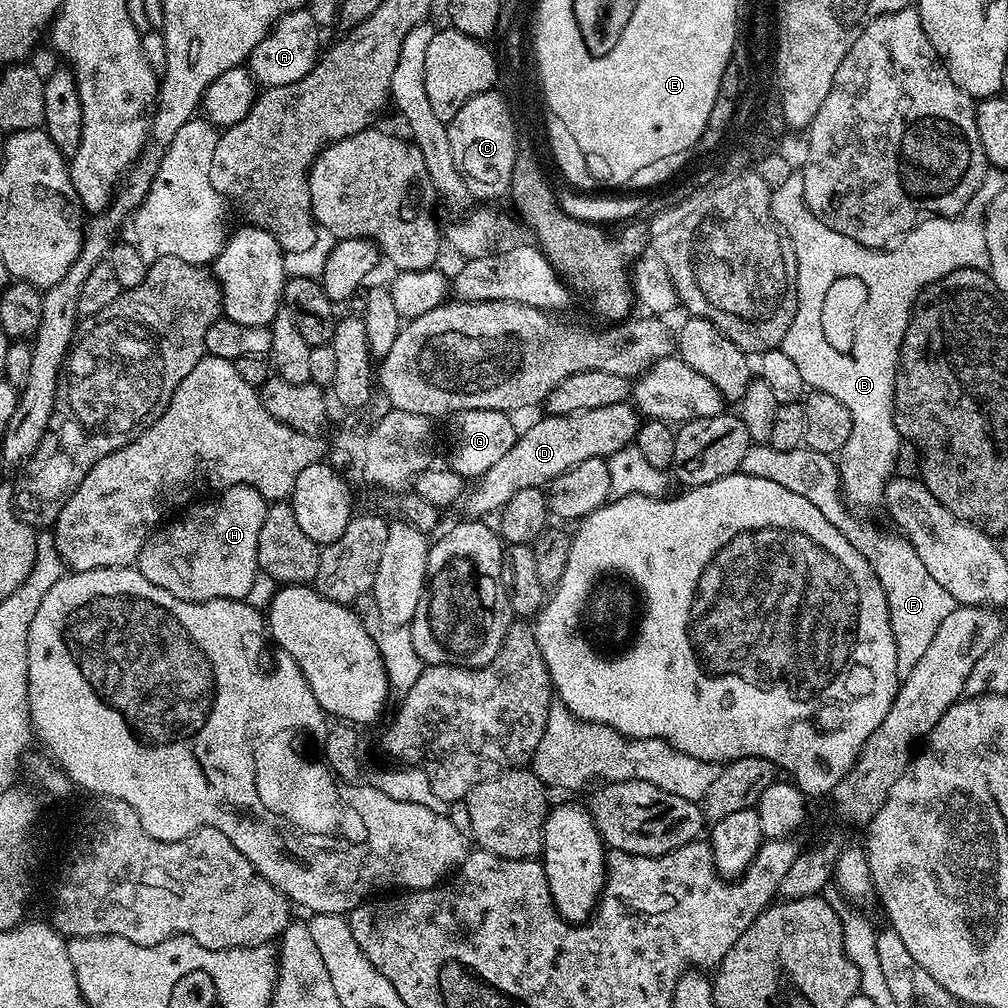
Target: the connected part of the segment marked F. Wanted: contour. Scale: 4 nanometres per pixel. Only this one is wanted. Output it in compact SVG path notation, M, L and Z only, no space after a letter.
M753 443L750 450L746 450L746 458L742 458L740 471L745 476L767 478L769 482L778 482L778 486L786 486L786 490L794 490L794 494L802 494L802 498L812 503L822 518L826 518L826 522L830 522L830 526L834 526L834 530L838 530L838 534L842 534L842 538L846 538L846 542L850 542L850 546L854 546L854 550L858 550L858 554L870 562L886 594L898 670L901 674L914 670L914 662L918 662L926 646L930 646L930 638L934 638L942 618L946 618L946 614L950 614L950 610L958 605L950 594L946 594L946 590L942 590L942 586L938 586L938 582L934 582L934 578L930 578L911 542L905 540L903 535L891 536L888 532L879 532L874 525L859 520L856 517L859 515L844 499L837 461L818 450L801 446L779 452L769 443Z

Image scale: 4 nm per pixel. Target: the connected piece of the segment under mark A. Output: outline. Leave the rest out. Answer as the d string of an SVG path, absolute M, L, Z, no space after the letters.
M307 7L296 8L281 16L268 31L268 36L262 38L262 42L258 42L258 46L254 46L254 50L248 56L246 67L251 72L253 80L264 88L277 88L290 86L306 78L306 74L310 74L310 70L322 55L320 35L322 29L314 22Z

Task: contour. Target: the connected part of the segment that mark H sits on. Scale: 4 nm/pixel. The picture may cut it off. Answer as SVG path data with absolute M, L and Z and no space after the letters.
M245 484L225 488L217 496L217 500L208 500L197 508L189 507L185 516L178 517L173 524L157 527L144 541L134 567L146 582L183 600L244 600L250 594L258 573L258 530L266 522L269 501Z

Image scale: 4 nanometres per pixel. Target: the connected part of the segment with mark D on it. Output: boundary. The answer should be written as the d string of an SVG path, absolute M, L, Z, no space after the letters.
M628 402L623 404L597 403L595 407L586 406L581 412L565 416L544 414L541 415L541 420L534 421L525 432L523 429L517 435L514 446L510 446L510 450L506 450L504 457L500 461L494 462L494 466L490 466L490 470L486 470L486 474L475 481L476 489L473 492L471 489L463 497L462 505L464 504L465 510L468 511L465 513L472 518L487 517L487 512L499 513L504 504L510 502L510 498L514 498L514 494L518 494L518 490L543 489L551 484L554 478L558 478L558 474L578 466L578 462L586 462L586 458L598 458L599 456L607 458L613 456L618 450L629 447L635 441L636 432L642 423L635 407Z

